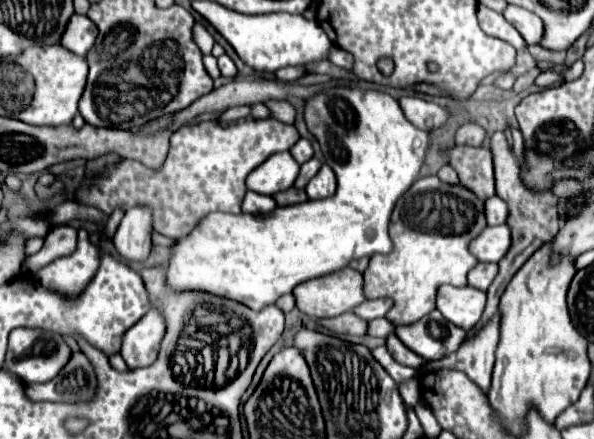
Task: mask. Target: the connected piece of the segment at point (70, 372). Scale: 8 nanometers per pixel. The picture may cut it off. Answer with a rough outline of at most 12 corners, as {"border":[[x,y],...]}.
{"border":[[72,348],[62,372],[26,384],[32,402],[82,402],[96,392],[88,358]]}

